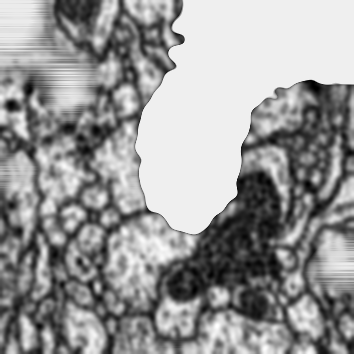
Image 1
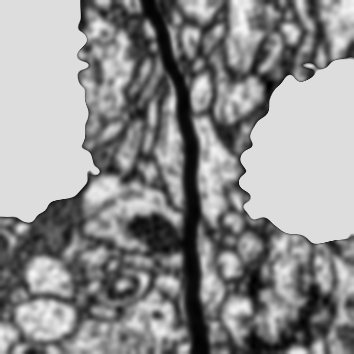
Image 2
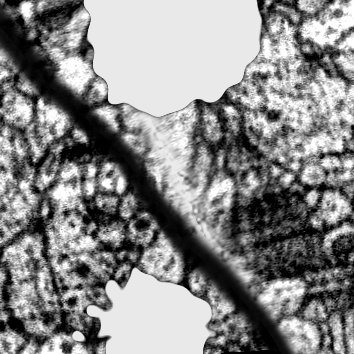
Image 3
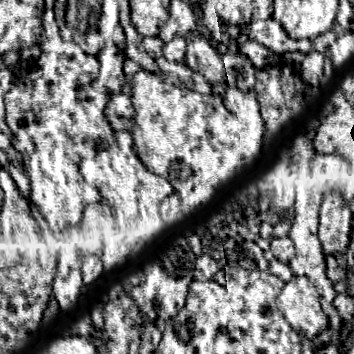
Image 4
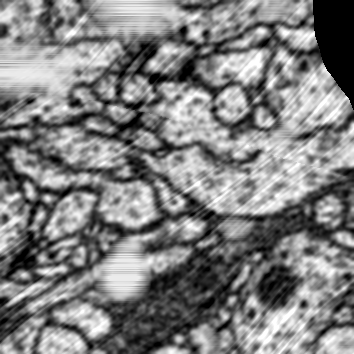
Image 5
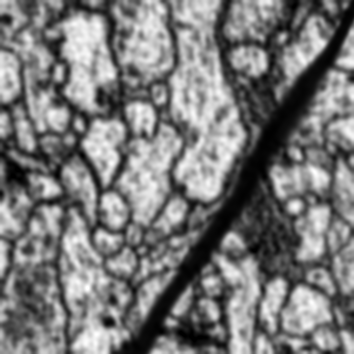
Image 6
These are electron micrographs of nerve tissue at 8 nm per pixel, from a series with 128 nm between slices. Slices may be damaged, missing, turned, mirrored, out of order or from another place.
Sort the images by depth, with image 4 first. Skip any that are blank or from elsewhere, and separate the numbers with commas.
4, 1, 2, 3, 5, 6

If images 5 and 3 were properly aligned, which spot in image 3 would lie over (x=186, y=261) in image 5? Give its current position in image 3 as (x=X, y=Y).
(x=224, y=214)

